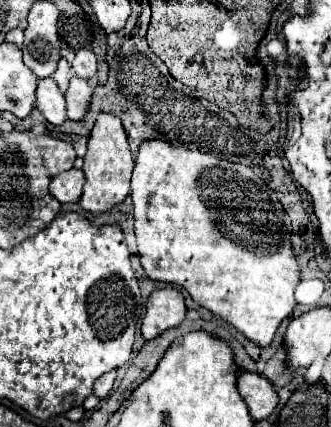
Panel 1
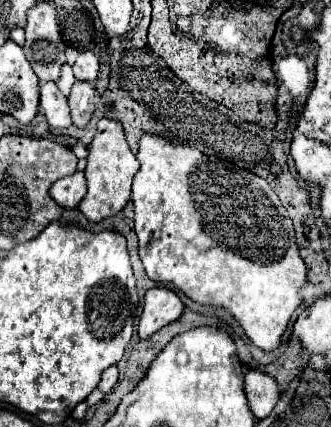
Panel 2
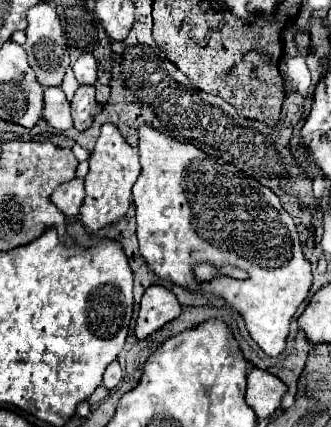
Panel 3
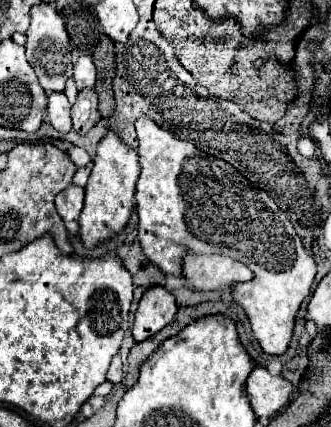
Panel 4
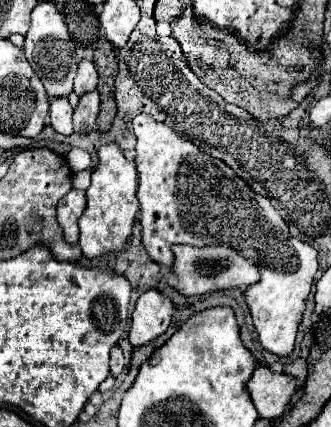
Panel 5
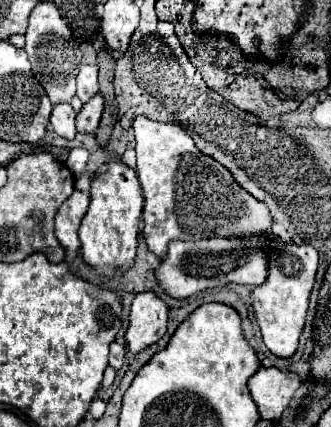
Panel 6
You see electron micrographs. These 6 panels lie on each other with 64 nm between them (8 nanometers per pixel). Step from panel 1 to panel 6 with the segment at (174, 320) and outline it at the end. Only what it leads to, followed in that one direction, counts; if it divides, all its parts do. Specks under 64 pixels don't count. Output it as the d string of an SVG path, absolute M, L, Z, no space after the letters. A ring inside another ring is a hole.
M138 294L130 308L130 326L125 339L128 350L138 354L166 334L168 306L154 294Z

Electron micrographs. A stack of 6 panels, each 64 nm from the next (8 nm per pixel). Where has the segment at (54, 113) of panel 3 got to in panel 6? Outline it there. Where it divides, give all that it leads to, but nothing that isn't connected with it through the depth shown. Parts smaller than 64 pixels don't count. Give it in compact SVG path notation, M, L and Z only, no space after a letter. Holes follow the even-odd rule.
M56 104L54 110L52 110L52 116L50 116L50 128L66 138L66 140L74 140L76 136L76 112L72 110L70 104Z

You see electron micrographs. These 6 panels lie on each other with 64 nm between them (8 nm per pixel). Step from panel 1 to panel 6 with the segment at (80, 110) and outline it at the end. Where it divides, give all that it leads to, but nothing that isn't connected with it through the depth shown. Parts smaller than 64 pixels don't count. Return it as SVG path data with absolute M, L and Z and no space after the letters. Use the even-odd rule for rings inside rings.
M98 94L88 104L84 104L82 112L76 116L76 128L78 128L78 132L94 134L98 124L100 124L102 112L104 112L104 98Z

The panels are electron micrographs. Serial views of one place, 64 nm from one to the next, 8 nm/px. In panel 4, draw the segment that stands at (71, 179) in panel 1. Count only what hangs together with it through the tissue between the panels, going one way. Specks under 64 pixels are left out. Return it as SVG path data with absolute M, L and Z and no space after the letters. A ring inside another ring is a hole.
M70 186L56 196L56 210L66 224L68 234L78 234L78 216L84 204L84 188Z

